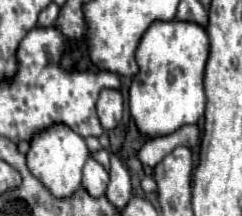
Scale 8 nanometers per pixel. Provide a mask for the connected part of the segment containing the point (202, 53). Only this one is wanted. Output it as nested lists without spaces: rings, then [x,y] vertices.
[[[154,21],[146,33],[142,35],[142,41],[136,49],[136,61],[138,61],[138,75],[134,77],[130,85],[130,113],[136,121],[136,127],[142,135],[154,137],[154,135],[170,135],[176,129],[188,125],[188,123],[198,123],[200,117],[204,115],[206,107],[206,95],[204,95],[204,67],[208,59],[210,43],[208,43],[208,33],[202,25],[192,23],[192,21]]]

